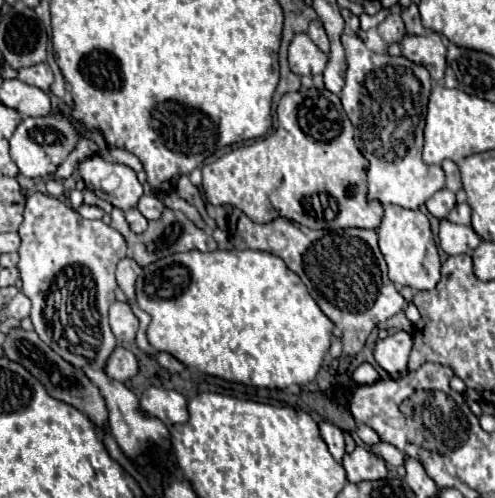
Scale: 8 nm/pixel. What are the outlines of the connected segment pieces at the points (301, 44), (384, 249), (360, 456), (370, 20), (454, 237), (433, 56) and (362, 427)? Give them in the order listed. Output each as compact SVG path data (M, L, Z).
M299 34L289 46L289 68L299 76L321 74L327 66L327 54L321 52L307 34Z
M395 204L385 206L385 216L381 226L377 228L379 234L379 248L381 254L385 256L387 270L389 270L389 280L399 286L409 286L413 290L431 290L439 282L439 252L433 242L431 226L425 214L419 210L409 210L401 208Z
M357 446L351 454L343 456L343 468L347 472L349 482L361 482L361 480L381 480L387 476L385 462L371 454L367 448Z
M383 8L379 14L375 14L375 16L367 16L367 14L361 14L359 18L361 18L361 28L363 30L369 30L371 26L377 26L379 22L383 22L385 18L387 18L387 14L389 14L389 10L387 8Z
M447 218L439 220L439 244L447 254L471 254L477 244L479 244L479 236L475 234L475 230L471 226L463 226L463 224L455 224L449 222Z
M431 32L425 36L405 34L405 38L401 40L401 52L411 62L423 64L431 72L433 80L443 78L447 48L443 44L443 38L437 32Z
M357 424L357 428L355 428L355 432L357 432L357 436L367 444L367 446L371 446L371 444L375 444L375 442L379 442L379 436L377 436L377 432L375 430L371 430L367 424Z

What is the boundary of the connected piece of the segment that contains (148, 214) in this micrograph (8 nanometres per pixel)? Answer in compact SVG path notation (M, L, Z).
M153 194L151 196L141 196L137 202L137 210L147 218L147 220L157 220L163 212L163 202L157 200Z

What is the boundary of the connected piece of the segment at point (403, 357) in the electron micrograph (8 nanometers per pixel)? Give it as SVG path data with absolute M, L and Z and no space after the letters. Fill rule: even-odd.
M401 330L377 342L375 360L391 378L399 378L407 372L407 360L411 348L413 348L413 336Z

